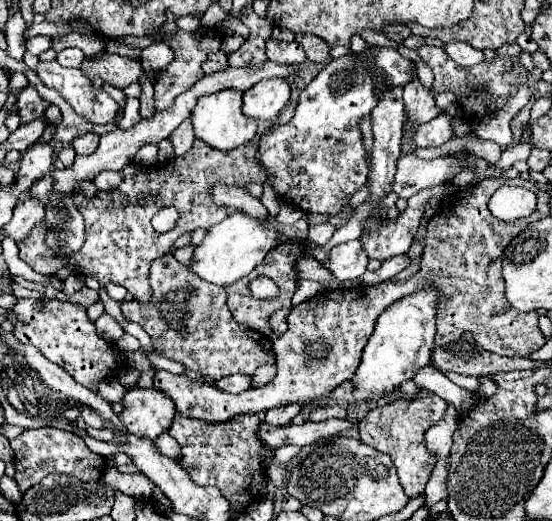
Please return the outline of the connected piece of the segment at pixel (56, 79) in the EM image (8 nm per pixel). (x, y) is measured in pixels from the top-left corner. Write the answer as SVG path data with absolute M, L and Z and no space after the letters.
M39 62L37 76L41 82L57 90L73 110L93 124L109 124L117 116L117 102L105 92L95 90L79 68L63 68L57 62Z

